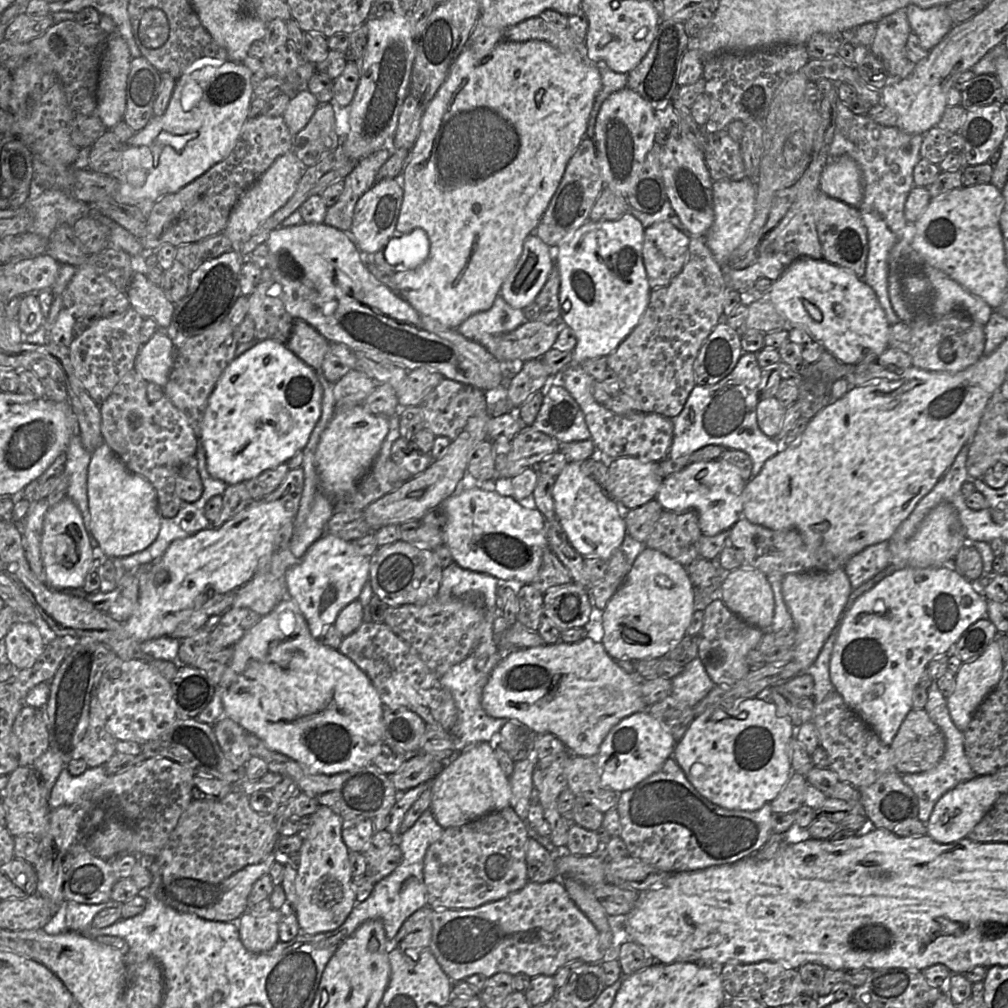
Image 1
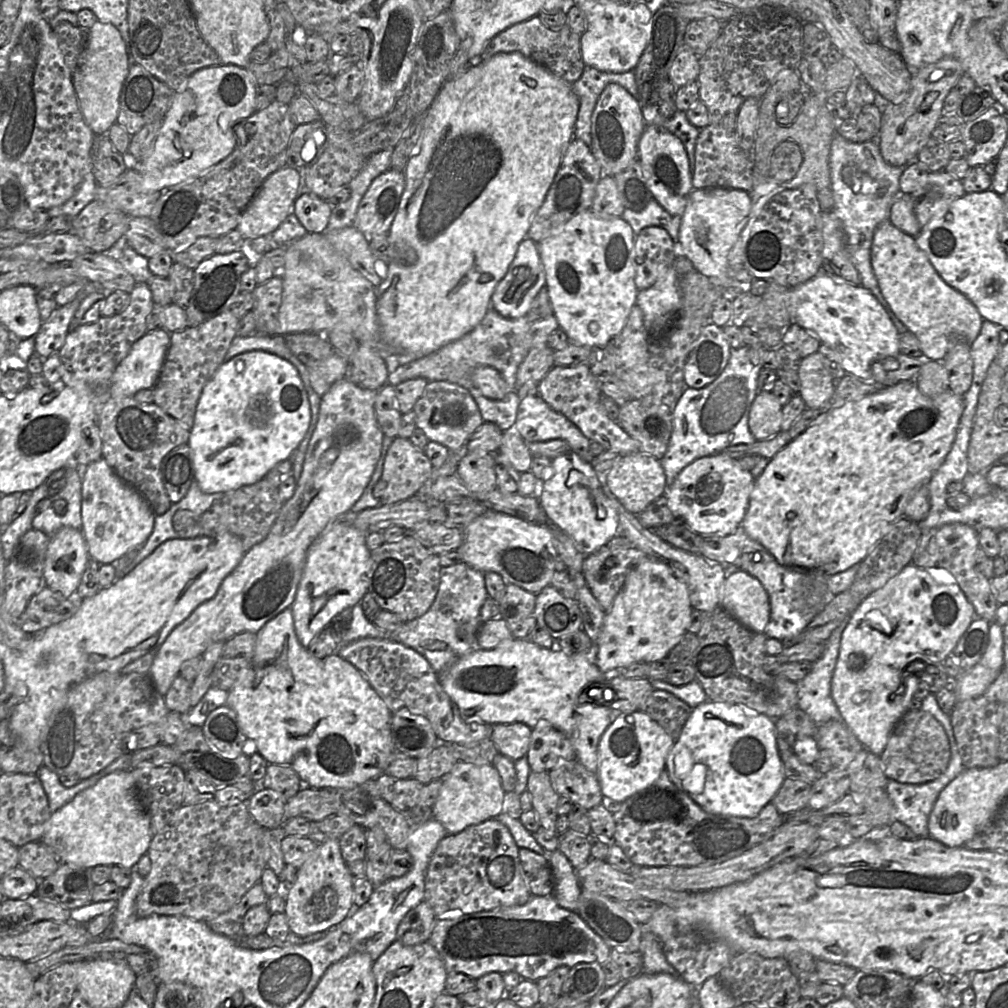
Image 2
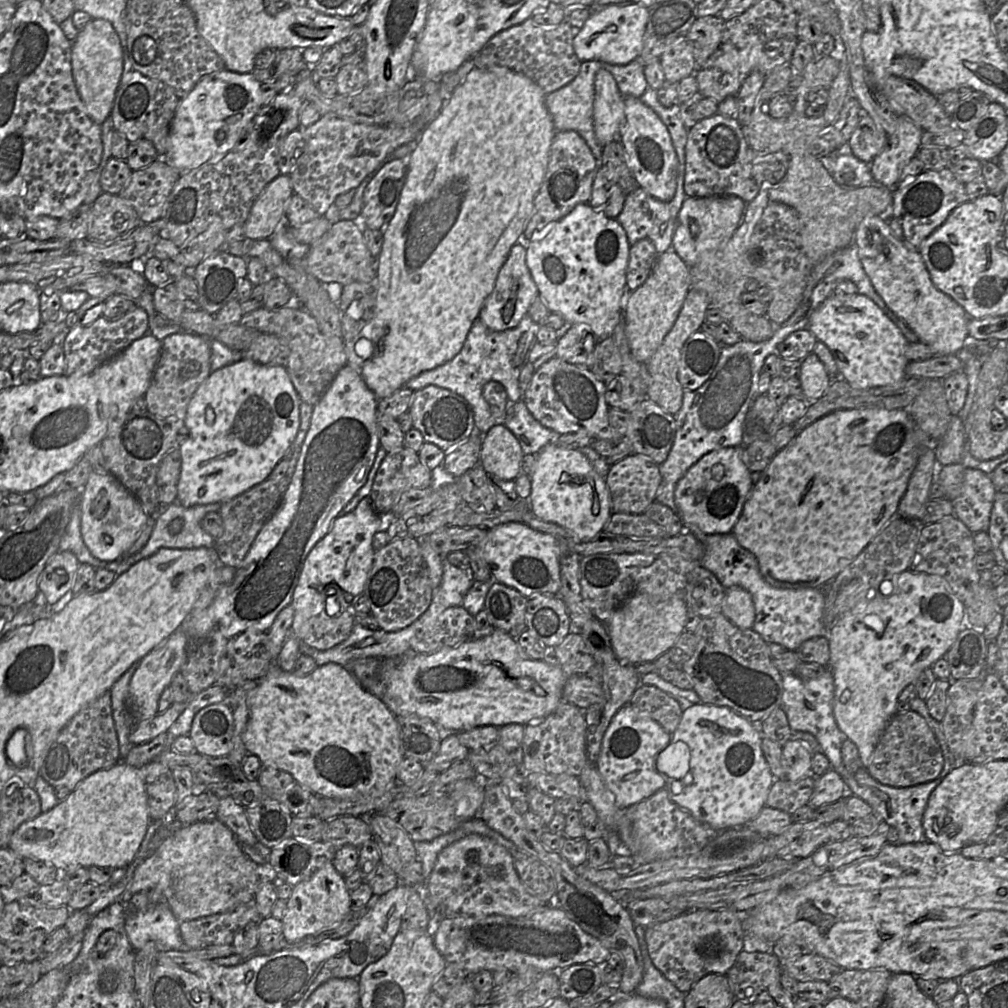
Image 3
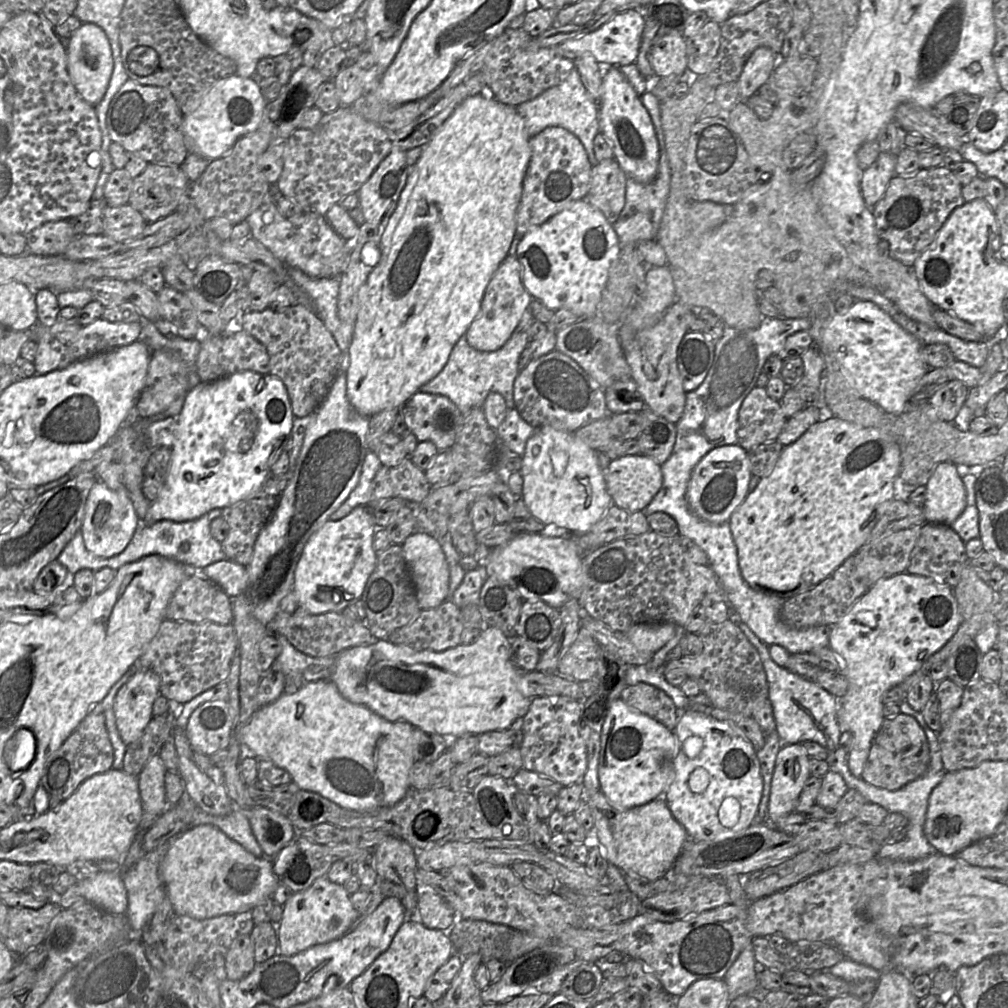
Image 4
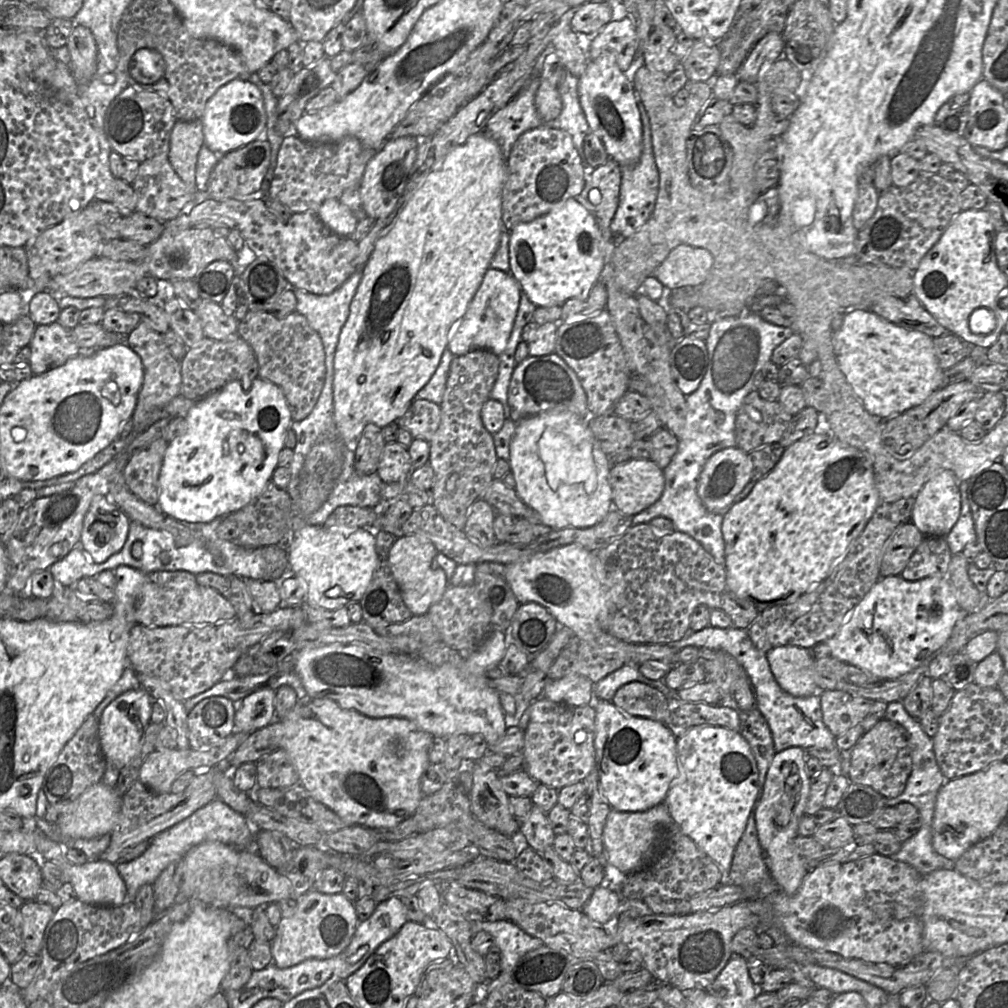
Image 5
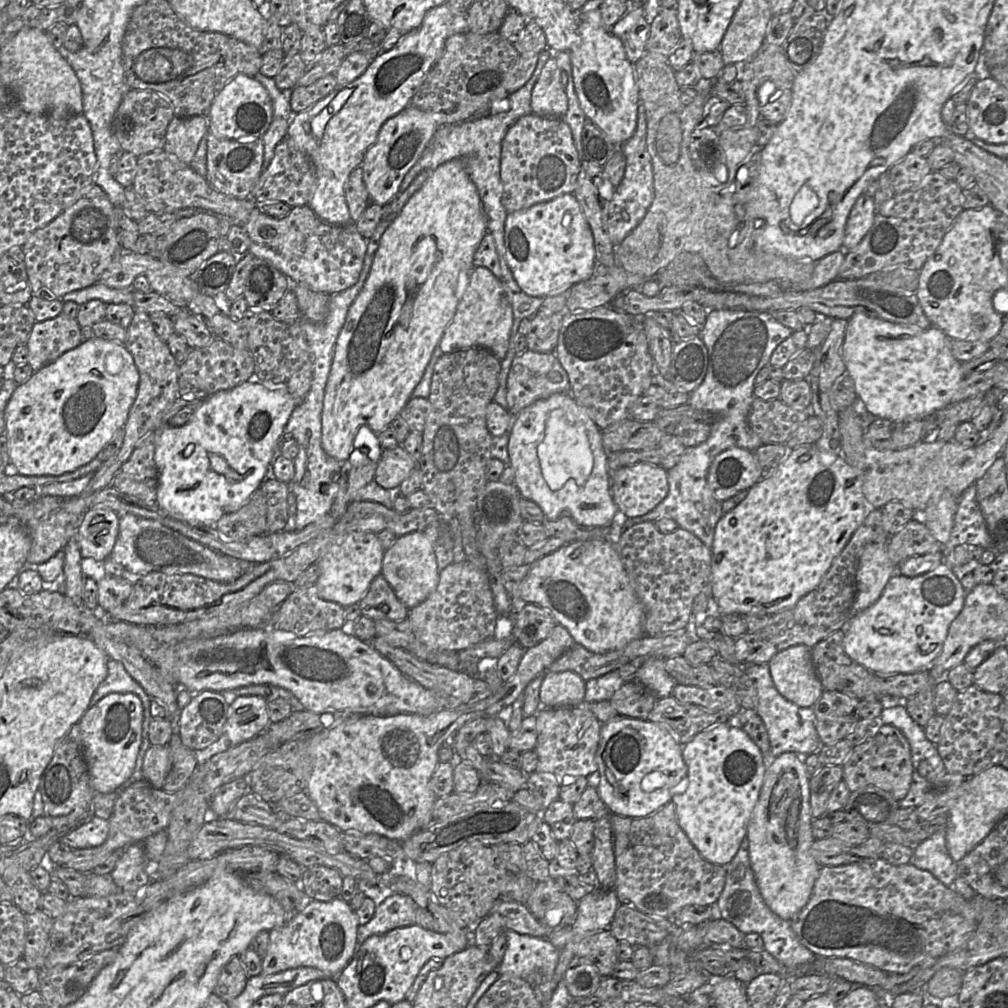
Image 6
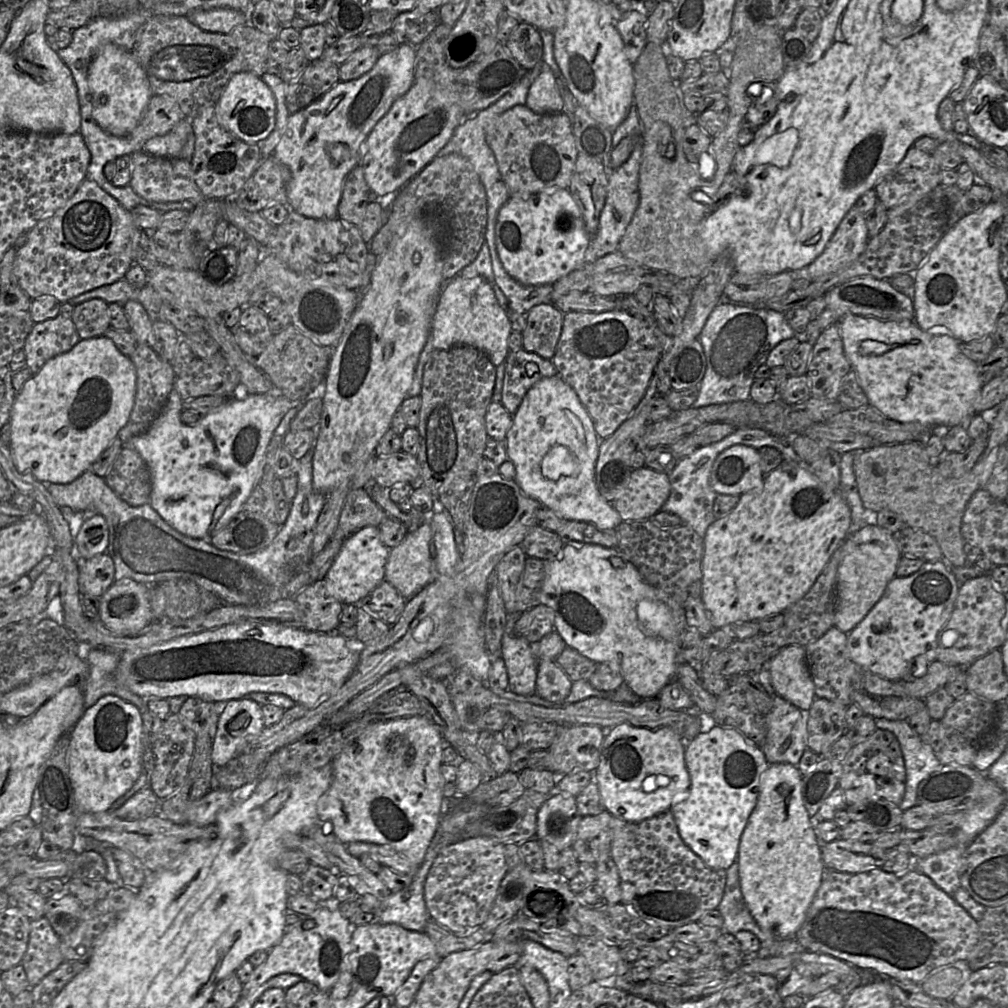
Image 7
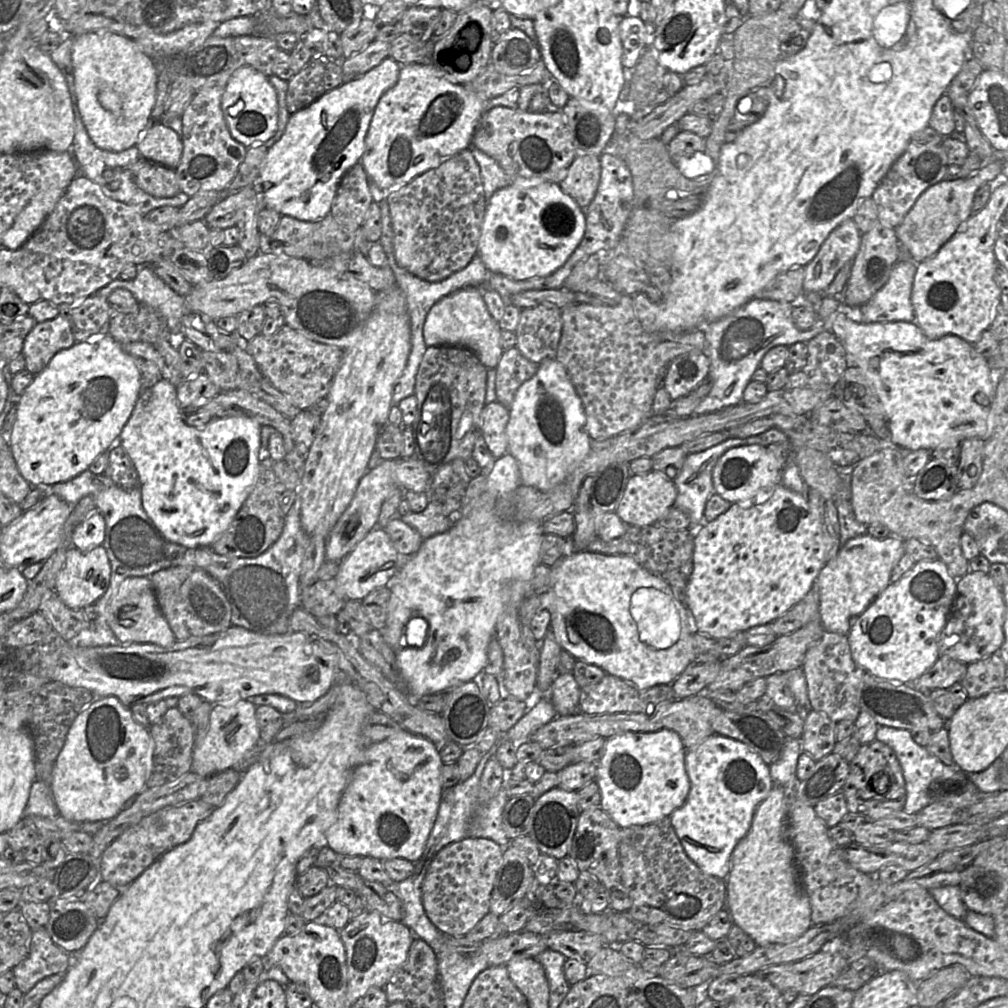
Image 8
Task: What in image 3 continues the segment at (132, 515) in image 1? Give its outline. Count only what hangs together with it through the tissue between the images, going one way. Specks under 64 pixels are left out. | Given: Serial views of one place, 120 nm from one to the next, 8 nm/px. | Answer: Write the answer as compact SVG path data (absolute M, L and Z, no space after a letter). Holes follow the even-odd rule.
M95 471L91 472L86 484L81 489L80 509L82 539L90 553L101 561L119 559L138 538L149 517L144 512L139 500L112 474L102 475Z

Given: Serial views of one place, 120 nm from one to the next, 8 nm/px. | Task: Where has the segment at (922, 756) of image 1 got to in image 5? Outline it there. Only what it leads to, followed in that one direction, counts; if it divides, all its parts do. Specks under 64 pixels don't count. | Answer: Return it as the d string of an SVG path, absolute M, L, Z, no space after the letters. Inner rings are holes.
M880 719L851 749L848 778L851 783L872 787L885 798L895 798L905 789L912 772L912 743L909 732L899 723Z

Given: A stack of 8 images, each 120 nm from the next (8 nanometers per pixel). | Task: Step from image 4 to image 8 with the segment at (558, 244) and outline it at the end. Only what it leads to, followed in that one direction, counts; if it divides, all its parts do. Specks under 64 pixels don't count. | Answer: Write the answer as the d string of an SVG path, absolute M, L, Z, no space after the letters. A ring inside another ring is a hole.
M518 178L514 183L494 192L486 205L486 211L481 227L481 235L478 242L477 255L483 261L485 267L493 273L499 273L515 280L524 280L532 277L546 277L560 268L570 257L573 251L583 239L586 228L585 210L566 192L562 190L559 183L543 182Z

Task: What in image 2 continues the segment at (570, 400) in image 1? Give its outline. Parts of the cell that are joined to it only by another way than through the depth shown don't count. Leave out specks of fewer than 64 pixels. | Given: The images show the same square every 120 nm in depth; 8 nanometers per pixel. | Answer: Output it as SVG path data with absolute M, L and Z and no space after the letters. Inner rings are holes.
M538 395L520 401L515 427L527 443L563 439L586 462L590 463L594 458L589 449L591 440Z

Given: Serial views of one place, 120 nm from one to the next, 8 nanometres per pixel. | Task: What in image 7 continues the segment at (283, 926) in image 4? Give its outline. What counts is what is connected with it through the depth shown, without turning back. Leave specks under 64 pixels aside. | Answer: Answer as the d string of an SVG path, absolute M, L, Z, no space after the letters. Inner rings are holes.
M333 904L320 905L310 915L301 916L301 920L288 929L286 924L286 933L282 939L269 951L266 961L256 967L250 979L243 984L242 995L283 973L299 975L321 990L329 992L353 950L352 930L350 920L344 918Z

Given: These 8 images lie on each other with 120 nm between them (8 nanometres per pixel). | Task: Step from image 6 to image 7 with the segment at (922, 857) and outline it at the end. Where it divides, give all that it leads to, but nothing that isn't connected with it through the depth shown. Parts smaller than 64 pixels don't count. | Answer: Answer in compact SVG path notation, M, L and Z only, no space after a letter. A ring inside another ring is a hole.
M955 846L925 858L915 859L913 867L952 896L961 887L960 869L965 848L966 846Z

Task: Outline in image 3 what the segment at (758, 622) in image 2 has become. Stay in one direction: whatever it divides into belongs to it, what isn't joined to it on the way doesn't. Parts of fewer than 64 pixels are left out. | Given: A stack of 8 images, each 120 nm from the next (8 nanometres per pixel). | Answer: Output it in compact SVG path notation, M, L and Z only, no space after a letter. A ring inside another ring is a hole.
M742 587L727 588L722 603L722 613L741 629L752 629L755 607L751 594Z

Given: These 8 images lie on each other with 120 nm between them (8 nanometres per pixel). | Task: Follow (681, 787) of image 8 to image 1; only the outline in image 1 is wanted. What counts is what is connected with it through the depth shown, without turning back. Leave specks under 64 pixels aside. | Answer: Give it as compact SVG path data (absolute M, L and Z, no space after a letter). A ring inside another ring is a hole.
M647 710L635 712L614 725L599 746L598 752L591 757L597 768L602 786L621 793L633 788L644 779L658 772L664 762L673 755L677 741L661 723Z

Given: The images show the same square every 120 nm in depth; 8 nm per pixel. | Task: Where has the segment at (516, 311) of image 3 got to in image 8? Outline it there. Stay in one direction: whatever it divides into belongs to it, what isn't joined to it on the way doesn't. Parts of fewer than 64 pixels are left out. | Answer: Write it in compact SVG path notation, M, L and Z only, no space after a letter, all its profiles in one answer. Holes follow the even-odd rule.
M469 286L443 297L431 307L424 322L423 338L427 347L466 347L489 369L496 368L504 352L500 343L501 330L499 322L487 309L482 291Z

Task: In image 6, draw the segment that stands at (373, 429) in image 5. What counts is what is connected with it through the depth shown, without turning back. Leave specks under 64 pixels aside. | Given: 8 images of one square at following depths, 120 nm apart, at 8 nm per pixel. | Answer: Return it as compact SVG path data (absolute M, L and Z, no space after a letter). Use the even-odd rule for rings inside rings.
M354 449L340 471L338 491L328 512L338 520L353 500L353 494L374 480L378 462L372 462L367 457L368 450Z

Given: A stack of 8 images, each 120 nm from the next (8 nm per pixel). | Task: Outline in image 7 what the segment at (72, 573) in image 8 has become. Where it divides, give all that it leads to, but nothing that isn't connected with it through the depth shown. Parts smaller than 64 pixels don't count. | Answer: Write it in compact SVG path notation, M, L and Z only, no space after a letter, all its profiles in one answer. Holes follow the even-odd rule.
M99 554L83 562L79 560L79 589L81 596L101 595L114 582L115 566L109 554Z

